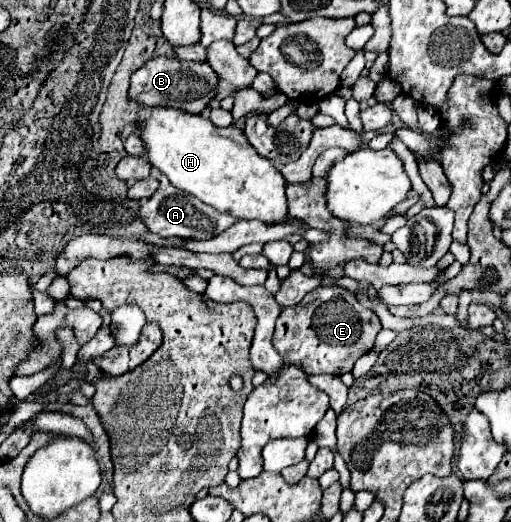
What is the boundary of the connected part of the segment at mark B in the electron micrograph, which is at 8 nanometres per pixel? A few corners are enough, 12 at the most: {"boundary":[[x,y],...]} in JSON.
{"boundary":[[152,58],[130,100],[200,114],[216,98],[206,62]]}

